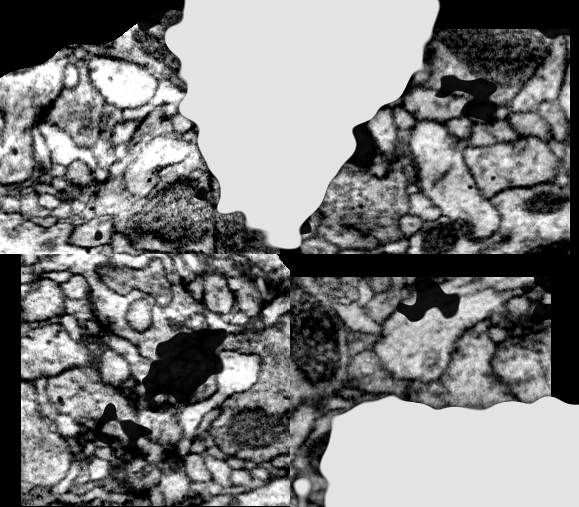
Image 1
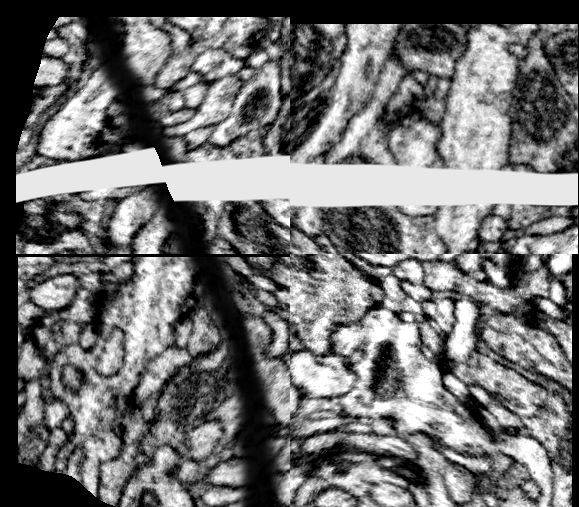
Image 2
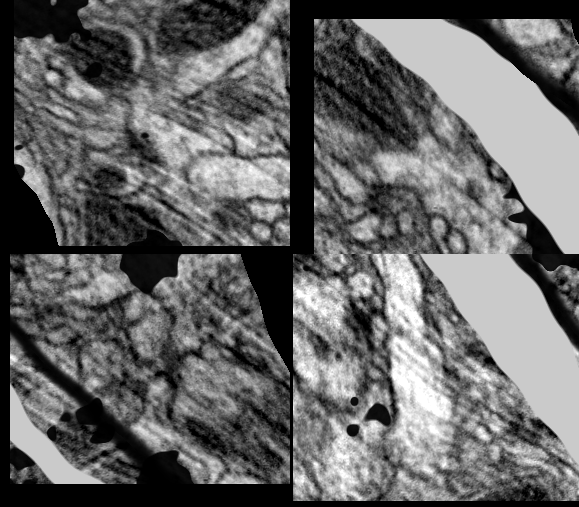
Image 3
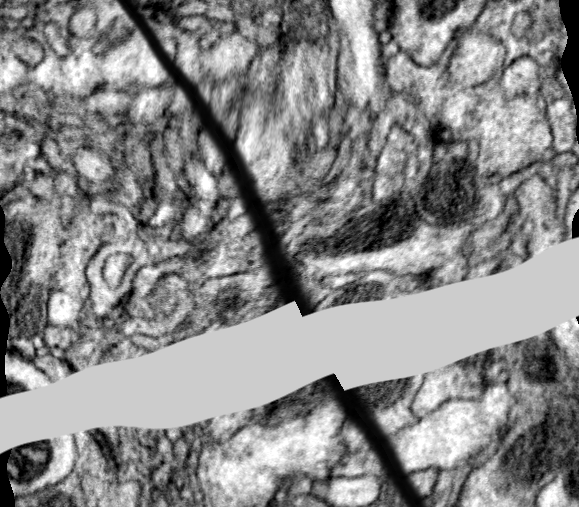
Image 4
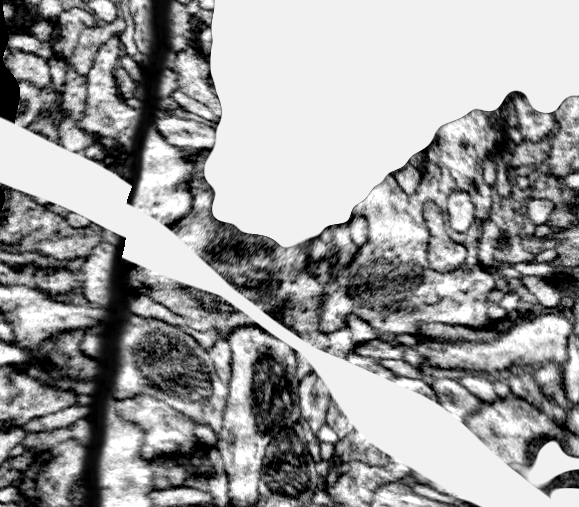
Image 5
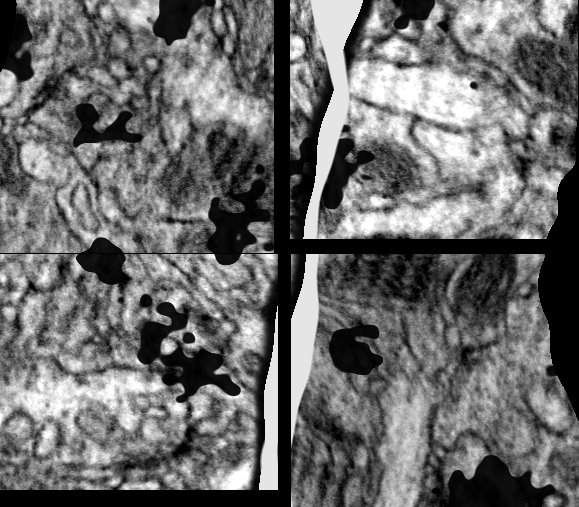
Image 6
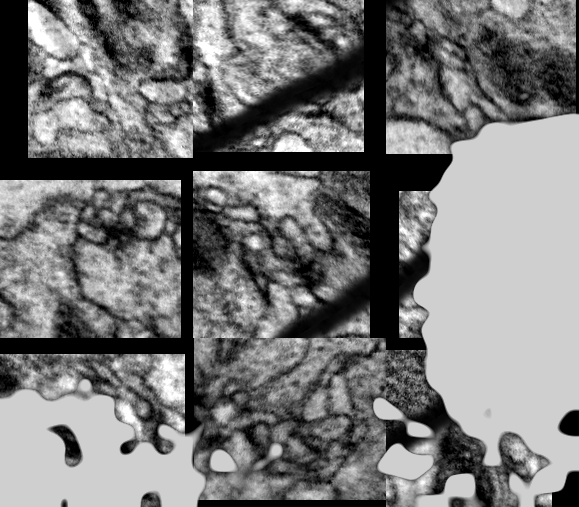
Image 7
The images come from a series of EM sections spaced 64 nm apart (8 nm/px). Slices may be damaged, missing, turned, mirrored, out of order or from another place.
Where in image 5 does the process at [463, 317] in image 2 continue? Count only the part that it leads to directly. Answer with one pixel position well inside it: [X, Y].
[100, 275]

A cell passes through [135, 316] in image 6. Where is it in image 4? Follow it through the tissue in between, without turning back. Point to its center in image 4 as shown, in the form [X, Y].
[174, 146]

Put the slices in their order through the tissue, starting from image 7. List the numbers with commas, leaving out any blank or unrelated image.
7, 1, 3, 6, 4, 5, 2

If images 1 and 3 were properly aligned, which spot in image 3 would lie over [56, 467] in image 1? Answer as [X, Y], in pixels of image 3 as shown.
[37, 400]

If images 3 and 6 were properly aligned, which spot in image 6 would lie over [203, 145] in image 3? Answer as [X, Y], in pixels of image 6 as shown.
[452, 138]

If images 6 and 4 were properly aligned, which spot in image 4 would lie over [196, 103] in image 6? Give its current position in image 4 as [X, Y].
[235, 457]

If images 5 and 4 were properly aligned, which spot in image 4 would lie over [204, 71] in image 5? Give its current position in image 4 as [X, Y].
[140, 317]

